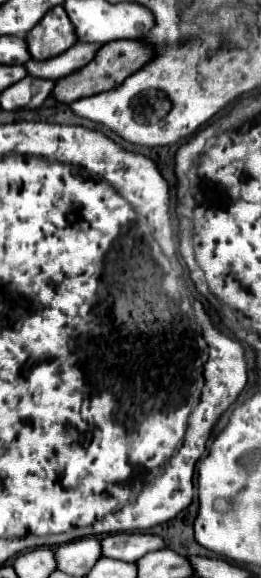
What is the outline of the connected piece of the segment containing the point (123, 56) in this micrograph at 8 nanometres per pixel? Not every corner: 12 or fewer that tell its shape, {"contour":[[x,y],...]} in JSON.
{"contour":[[140,40],[104,44],[86,66],[56,80],[72,104],[122,84],[152,56]]}

